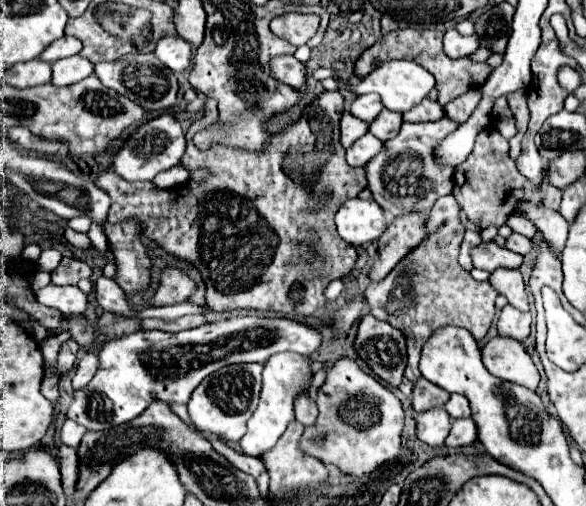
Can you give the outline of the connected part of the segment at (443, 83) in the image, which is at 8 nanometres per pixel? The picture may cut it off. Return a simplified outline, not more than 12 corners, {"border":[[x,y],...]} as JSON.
{"border":[[436,29],[388,32],[356,62],[366,76],[386,60],[414,60],[436,78],[438,100],[482,86],[492,68],[448,58]]}

